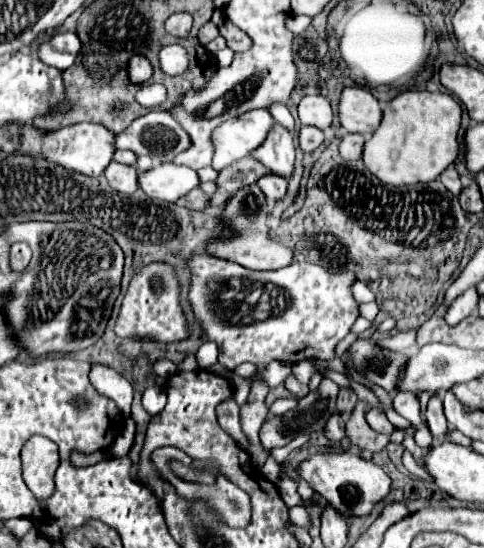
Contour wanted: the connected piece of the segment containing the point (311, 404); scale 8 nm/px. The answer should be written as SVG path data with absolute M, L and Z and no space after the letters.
M323 378L317 392L301 398L299 408L285 416L269 416L259 432L261 444L265 450L287 446L299 434L311 434L323 430L329 416L335 412L339 386Z

